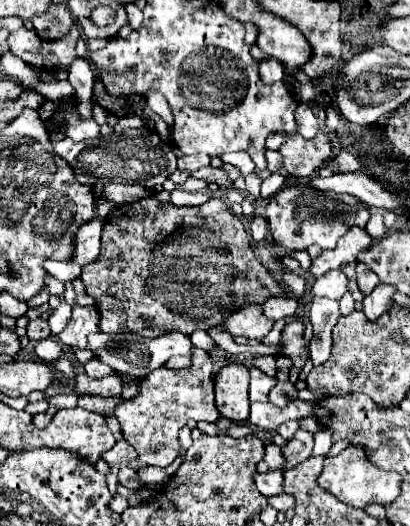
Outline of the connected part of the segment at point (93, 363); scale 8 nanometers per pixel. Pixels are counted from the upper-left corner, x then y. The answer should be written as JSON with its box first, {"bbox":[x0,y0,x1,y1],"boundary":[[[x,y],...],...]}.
{"bbox":[84,358,112,378],"boundary":[[[96,358],[90,360],[90,362],[86,362],[84,368],[86,368],[86,374],[88,374],[90,378],[102,378],[102,376],[106,376],[106,374],[112,372],[112,370],[108,370],[104,364],[100,364]]]}

